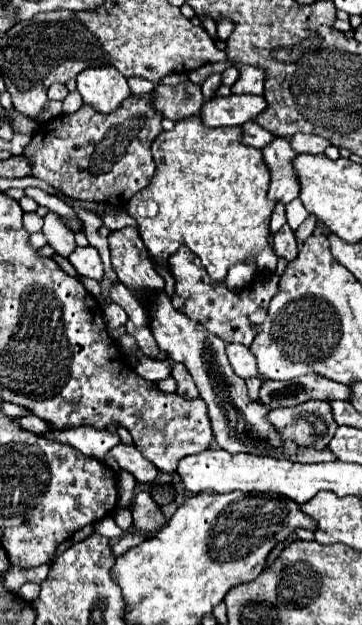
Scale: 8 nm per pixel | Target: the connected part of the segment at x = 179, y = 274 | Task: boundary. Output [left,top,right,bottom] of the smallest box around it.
[169,247,279,347]

